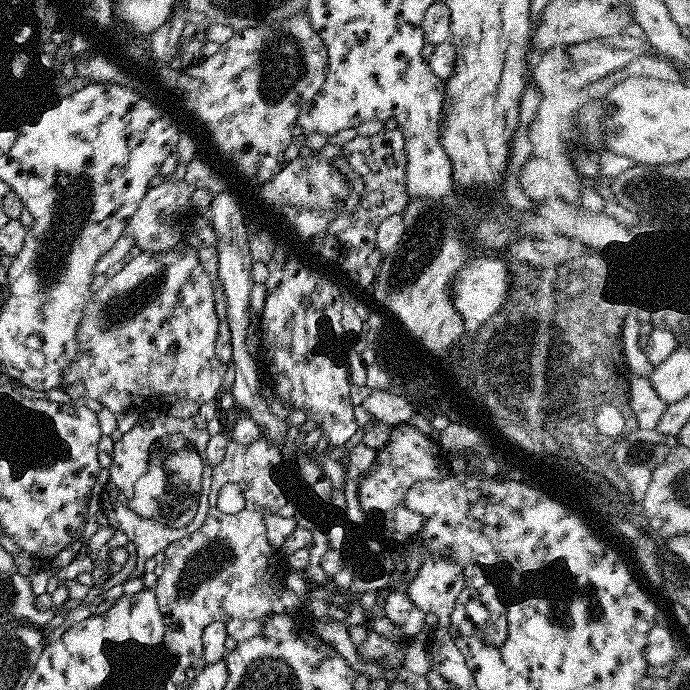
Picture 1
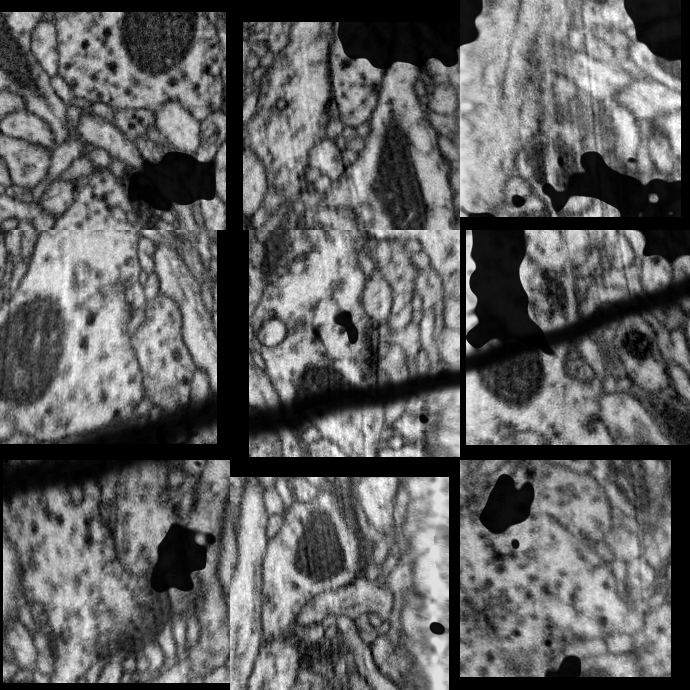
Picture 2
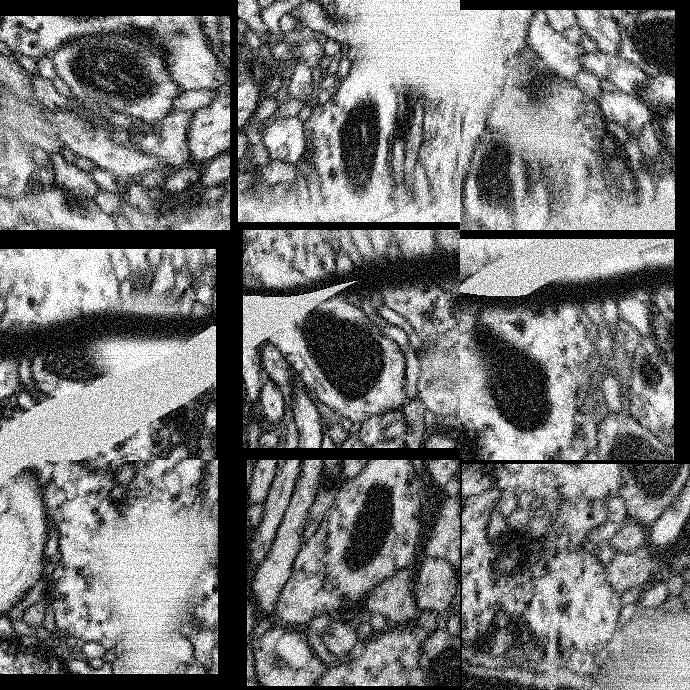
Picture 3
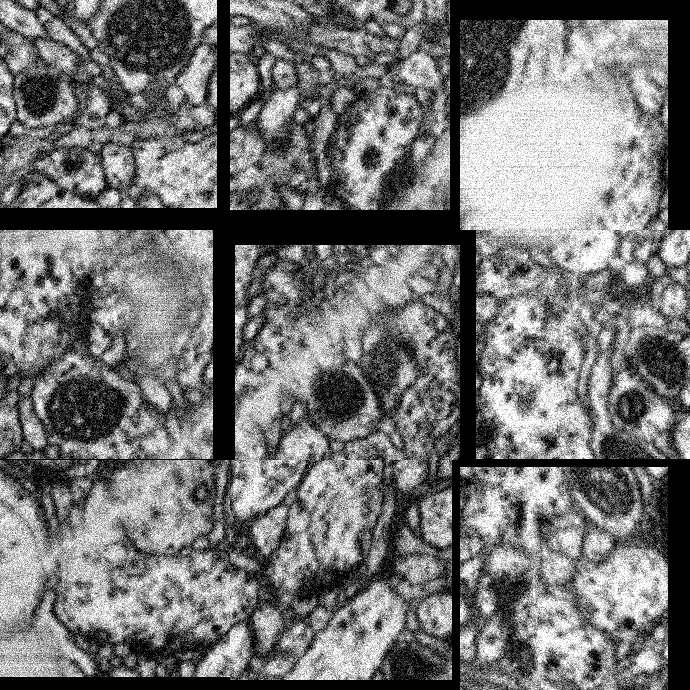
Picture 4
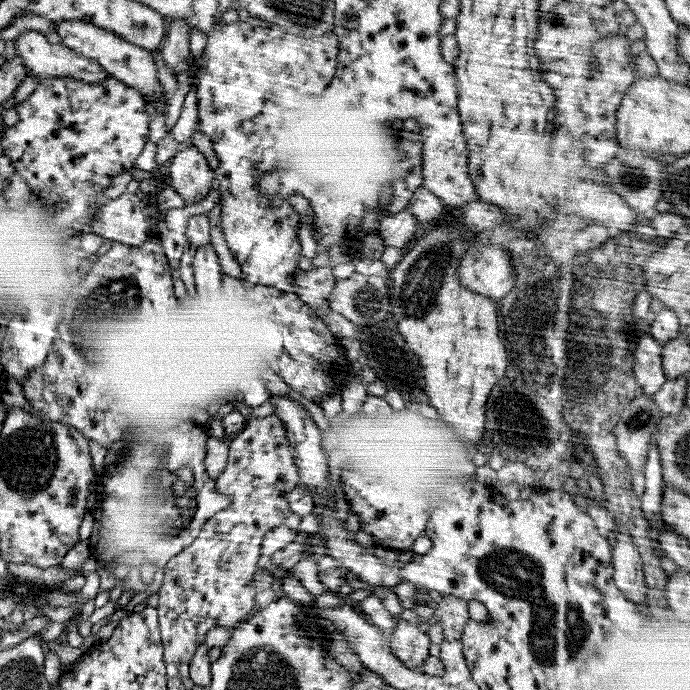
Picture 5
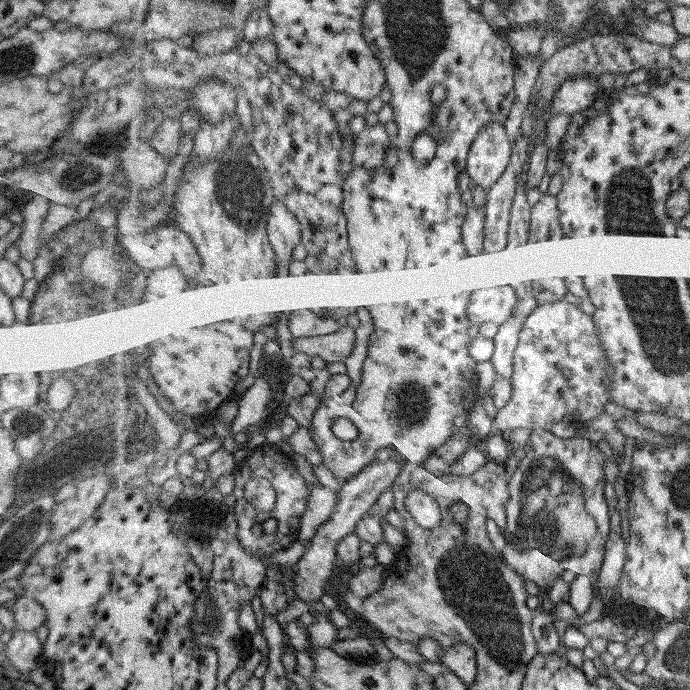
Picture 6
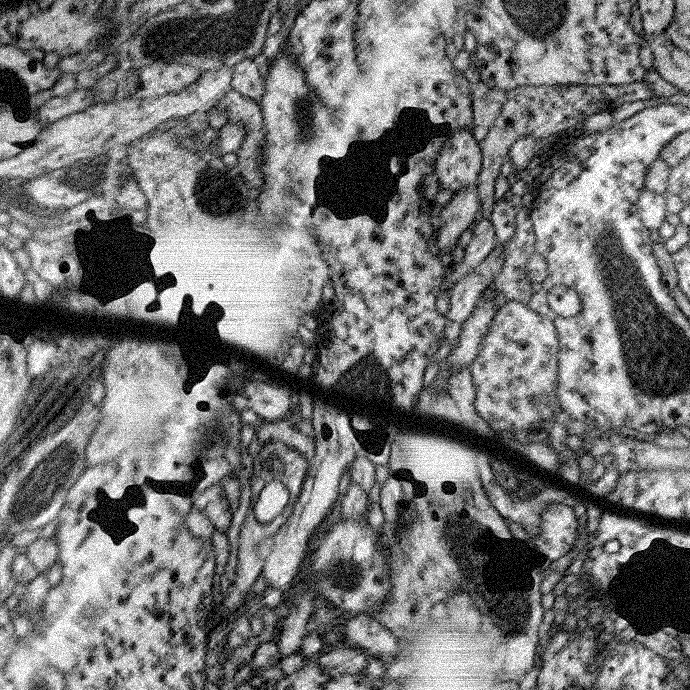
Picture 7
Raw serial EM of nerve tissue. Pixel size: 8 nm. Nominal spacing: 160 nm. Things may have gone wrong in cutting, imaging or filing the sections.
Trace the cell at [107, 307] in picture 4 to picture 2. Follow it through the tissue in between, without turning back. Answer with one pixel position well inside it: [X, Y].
[166, 367]

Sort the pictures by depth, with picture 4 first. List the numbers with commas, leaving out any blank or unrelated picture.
4, 3, 2, 7, 6, 1, 5

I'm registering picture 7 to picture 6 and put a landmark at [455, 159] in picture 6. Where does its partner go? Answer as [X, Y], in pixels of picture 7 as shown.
[426, 185]

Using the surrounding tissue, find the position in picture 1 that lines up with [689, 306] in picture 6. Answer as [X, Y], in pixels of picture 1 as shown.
[9, 281]

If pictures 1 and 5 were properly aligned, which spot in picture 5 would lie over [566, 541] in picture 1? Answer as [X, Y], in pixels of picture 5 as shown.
[544, 561]

